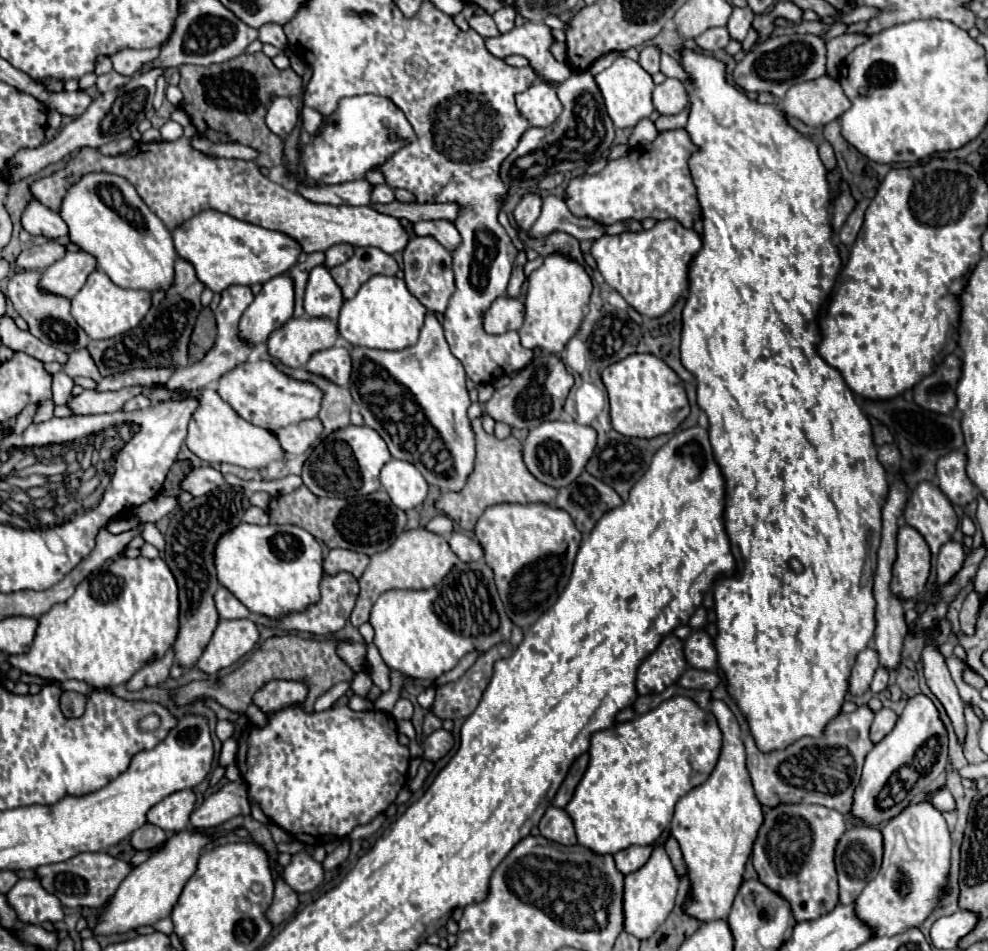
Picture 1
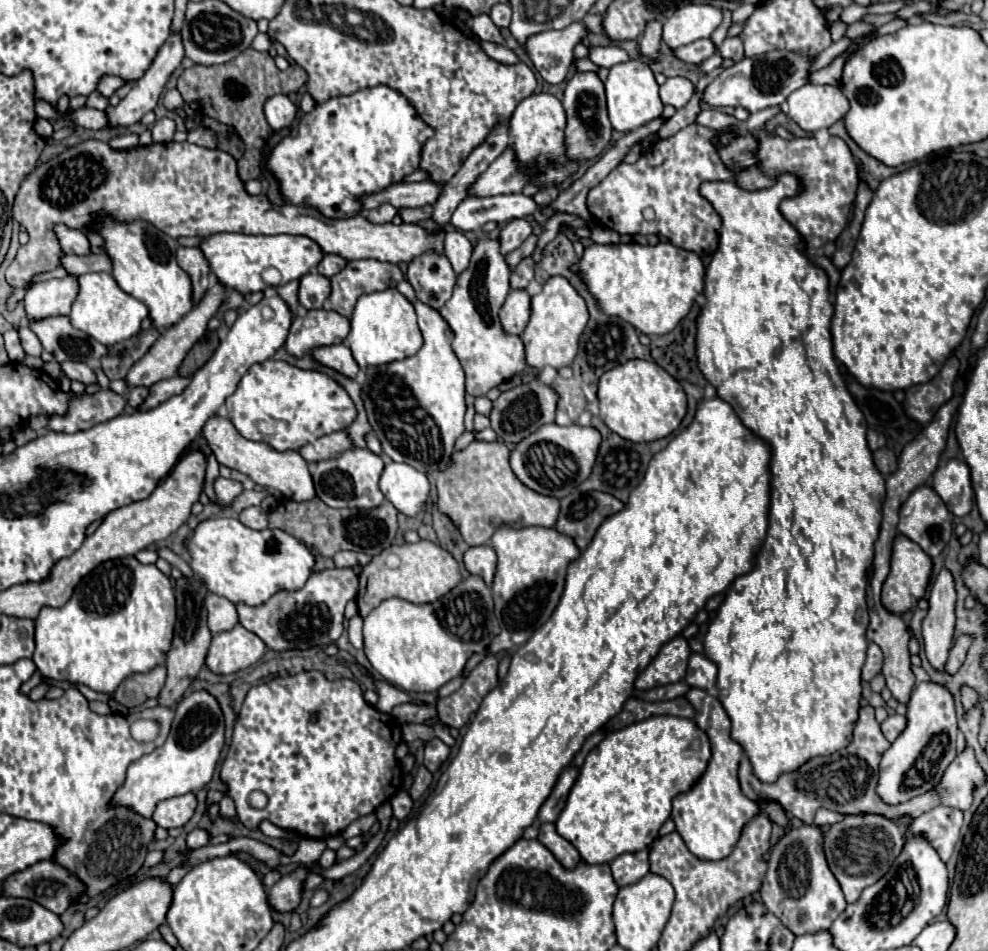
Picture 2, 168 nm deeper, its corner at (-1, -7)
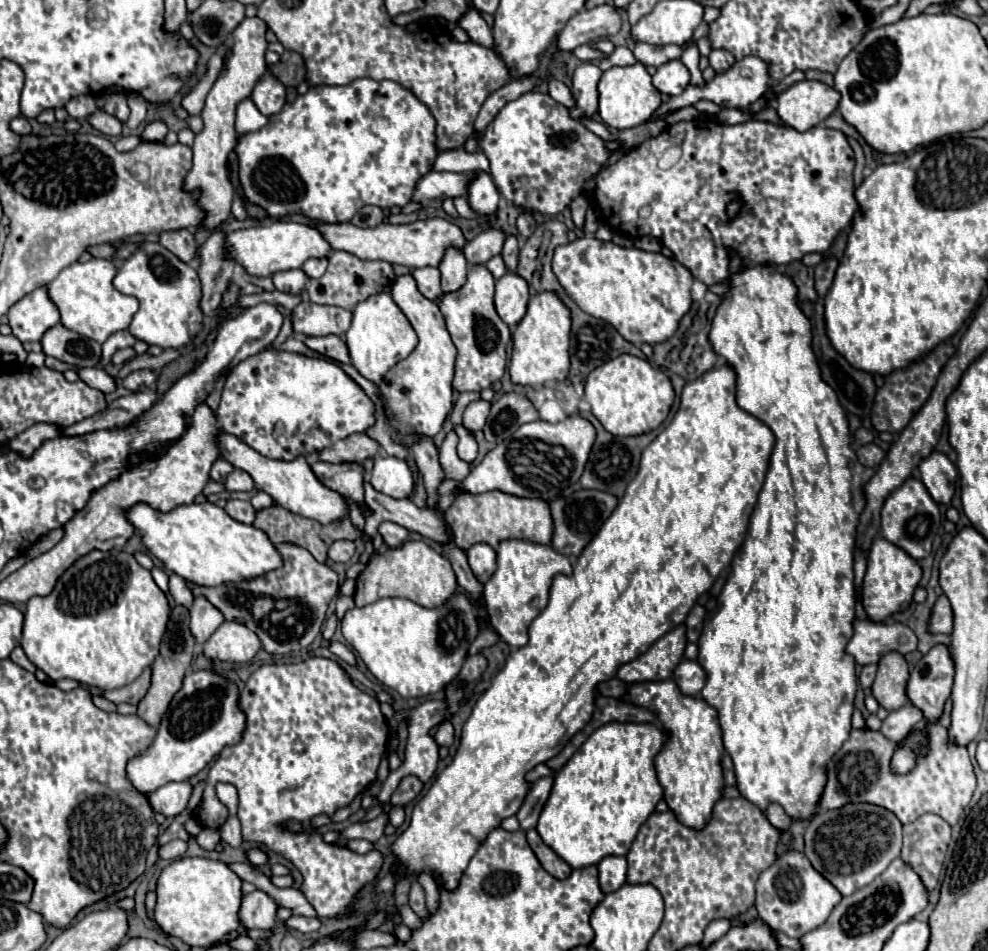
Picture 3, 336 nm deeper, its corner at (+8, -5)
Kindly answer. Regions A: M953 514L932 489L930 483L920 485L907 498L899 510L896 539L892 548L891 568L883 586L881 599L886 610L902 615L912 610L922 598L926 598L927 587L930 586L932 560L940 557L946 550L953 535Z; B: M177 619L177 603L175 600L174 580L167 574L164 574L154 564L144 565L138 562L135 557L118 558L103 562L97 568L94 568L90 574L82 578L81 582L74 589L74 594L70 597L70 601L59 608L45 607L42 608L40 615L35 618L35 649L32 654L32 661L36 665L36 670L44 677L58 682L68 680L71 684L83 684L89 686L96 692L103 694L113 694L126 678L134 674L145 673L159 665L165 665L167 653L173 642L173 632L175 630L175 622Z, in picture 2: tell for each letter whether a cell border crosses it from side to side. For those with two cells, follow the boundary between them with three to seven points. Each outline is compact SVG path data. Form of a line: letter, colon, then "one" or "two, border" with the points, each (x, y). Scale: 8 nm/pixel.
A: two, border (899, 533), (913, 540), (932, 559)
B: one

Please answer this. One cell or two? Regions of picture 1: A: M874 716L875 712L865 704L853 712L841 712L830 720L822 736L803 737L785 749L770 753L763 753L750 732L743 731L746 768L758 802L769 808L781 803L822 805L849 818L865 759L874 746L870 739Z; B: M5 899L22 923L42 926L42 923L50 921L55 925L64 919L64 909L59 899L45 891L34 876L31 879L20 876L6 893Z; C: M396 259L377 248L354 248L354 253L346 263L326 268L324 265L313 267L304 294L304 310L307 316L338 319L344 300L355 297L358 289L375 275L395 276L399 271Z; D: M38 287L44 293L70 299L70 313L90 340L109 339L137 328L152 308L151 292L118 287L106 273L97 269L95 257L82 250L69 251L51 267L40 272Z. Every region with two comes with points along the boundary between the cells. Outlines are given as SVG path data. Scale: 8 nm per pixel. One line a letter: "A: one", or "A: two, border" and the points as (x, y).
A: one
B: one
C: two, border (328, 268), (330, 276), (340, 289), (343, 300)
D: two, border (97, 269), (86, 278), (71, 299)

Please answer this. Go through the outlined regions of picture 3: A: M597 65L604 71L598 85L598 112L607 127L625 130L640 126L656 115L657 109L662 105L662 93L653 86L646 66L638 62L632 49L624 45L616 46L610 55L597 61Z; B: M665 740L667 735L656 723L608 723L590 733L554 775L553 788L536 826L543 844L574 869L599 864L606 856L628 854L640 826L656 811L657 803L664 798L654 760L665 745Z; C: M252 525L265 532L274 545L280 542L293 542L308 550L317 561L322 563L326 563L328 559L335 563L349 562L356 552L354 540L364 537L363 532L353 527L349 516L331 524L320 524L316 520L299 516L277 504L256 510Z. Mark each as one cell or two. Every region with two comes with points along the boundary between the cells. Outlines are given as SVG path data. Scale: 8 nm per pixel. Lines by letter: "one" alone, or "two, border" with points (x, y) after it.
A: two, border (637, 60), (632, 65), (612, 66), (604, 72)
B: one
C: two, border (353, 541), (345, 538), (337, 539), (327, 550), (328, 558)

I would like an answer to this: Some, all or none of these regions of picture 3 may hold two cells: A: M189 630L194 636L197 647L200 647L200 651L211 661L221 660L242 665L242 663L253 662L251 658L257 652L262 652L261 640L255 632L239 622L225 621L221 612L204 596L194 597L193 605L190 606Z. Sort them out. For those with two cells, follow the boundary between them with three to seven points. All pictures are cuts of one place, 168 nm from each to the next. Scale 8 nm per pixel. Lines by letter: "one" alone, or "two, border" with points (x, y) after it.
A: two, border (225, 621), (212, 634), (199, 646)

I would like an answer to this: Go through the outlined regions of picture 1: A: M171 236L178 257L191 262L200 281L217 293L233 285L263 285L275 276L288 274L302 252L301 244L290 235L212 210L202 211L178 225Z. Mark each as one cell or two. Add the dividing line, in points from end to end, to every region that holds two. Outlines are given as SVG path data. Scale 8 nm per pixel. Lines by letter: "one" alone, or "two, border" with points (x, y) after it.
A: one

